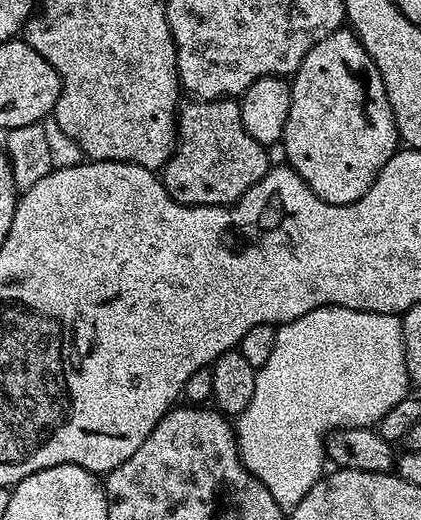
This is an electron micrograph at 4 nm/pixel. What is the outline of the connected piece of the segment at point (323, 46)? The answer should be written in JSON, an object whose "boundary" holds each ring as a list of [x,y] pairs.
{"boundary":[[[340,29],[317,41],[317,45],[305,53],[305,61],[301,61],[290,84],[289,121],[285,121],[281,140],[281,148],[287,154],[286,162],[306,181],[309,189],[321,197],[321,201],[329,201],[333,205],[357,201],[373,185],[401,143],[385,81],[381,81],[381,73],[373,57],[369,57],[365,45],[361,45],[354,31]]]}

